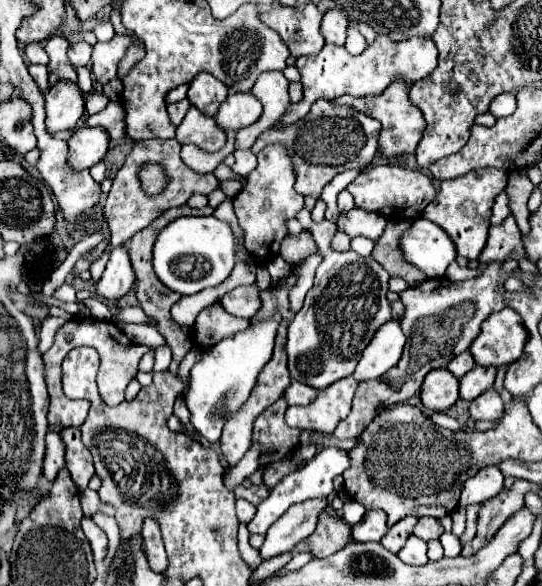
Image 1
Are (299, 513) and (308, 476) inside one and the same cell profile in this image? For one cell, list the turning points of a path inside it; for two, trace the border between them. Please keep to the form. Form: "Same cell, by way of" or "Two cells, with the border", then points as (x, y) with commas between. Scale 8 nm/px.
Two cells, with the border (265, 535), (268, 528), (278, 518), (281, 518), (290, 506), (304, 500), (326, 498)

